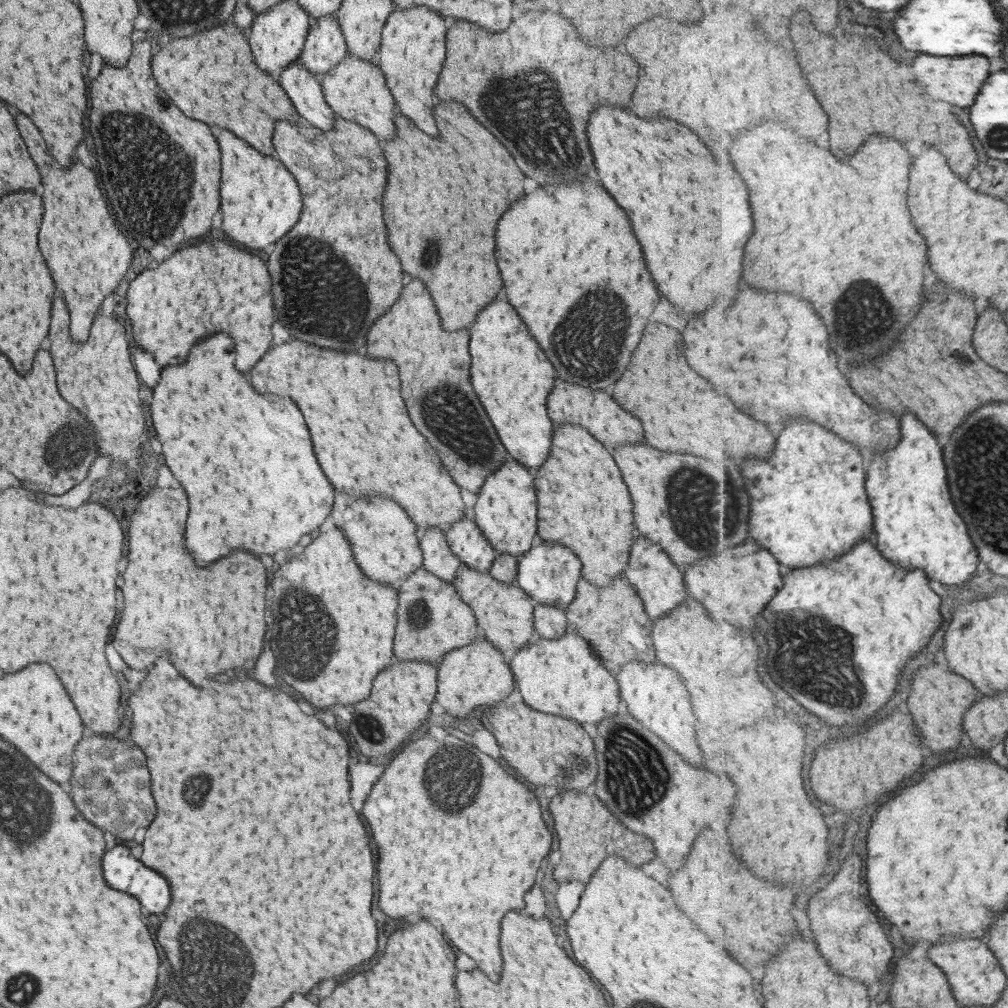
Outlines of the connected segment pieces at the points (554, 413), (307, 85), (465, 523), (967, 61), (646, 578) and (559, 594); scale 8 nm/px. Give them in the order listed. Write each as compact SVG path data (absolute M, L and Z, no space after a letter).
M556 380L554 390L548 396L548 416L554 424L580 424L580 426L584 426L606 448L618 448L620 444L634 444L644 438L640 420L634 418L632 414L624 412L624 408L620 408L610 398L610 394L598 392L594 396L594 392L592 392L592 398L590 398L590 388L574 386L574 384L560 382L560 380Z
M300 58L282 71L278 81L302 118L320 131L332 129L336 115L326 103L320 78L314 76Z
M463 516L445 530L450 550L460 559L461 564L478 572L489 572L496 552L486 540L475 520Z
M922 54L920 58L916 58L914 62L914 72L918 74L918 80L924 84L926 78L926 88L930 88L930 92L934 96L938 96L946 102L952 102L956 106L974 106L976 98L984 86L984 82L990 78L990 60L986 56L958 56L958 58L946 58L946 56L930 56L930 54Z
M638 538L634 542L632 552L630 552L630 562L626 566L626 578L642 599L644 609L651 621L664 618L672 608L680 606L686 600L688 593L684 588L685 580L682 574L683 572L672 564L672 560L664 554L664 550L658 544L648 542L644 538Z
M537 541L528 552L522 554L522 557L518 559L516 582L522 591L531 596L531 599L535 600L537 604L549 604L566 609L566 604L570 604L576 595L576 584L582 577L580 576L582 564L580 564L578 556L574 556L574 552L570 552L564 546Z

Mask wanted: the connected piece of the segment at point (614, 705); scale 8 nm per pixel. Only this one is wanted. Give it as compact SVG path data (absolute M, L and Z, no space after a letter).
M577 632L559 638L536 638L513 654L510 666L524 703L538 712L570 718L580 724L598 724L618 710L618 684L602 666L600 657Z

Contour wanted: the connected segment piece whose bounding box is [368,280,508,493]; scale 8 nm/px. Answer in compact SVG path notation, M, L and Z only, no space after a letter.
M414 280L402 290L400 300L374 322L368 340L408 340L400 342L400 346L398 342L378 342L376 348L382 348L380 354L386 356L376 354L370 358L390 358L398 364L402 398L408 404L408 414L414 420L414 426L424 434L430 446L438 450L452 480L460 487L478 493L487 476L505 463L508 454L470 384L468 332L444 332L432 296L420 280Z

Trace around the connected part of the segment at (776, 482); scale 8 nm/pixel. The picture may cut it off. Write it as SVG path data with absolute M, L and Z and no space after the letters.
M800 420L792 422L782 438L778 440L776 454L766 462L748 462L744 468L746 484L752 494L752 534L754 538L782 558L782 564L788 568L810 568L818 564L828 564L848 554L852 546L858 546L862 540L868 540L875 530L873 503L866 490L869 473L864 468L864 456L860 447L845 437L830 432L828 428L812 422Z

